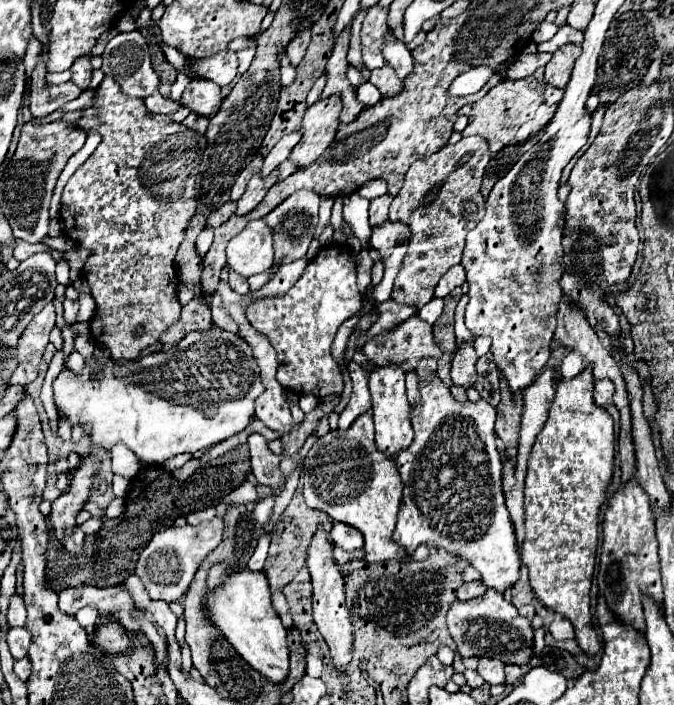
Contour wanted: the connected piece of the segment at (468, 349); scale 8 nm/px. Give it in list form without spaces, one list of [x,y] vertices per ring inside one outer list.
[[[470,342],[458,344],[452,356],[452,372],[450,372],[452,382],[464,388],[472,386],[476,382],[476,368],[474,368],[476,360],[478,360],[478,354]]]

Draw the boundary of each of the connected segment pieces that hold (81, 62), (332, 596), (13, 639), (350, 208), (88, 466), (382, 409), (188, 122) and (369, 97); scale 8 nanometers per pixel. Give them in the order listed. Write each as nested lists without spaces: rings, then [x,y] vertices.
[[[90,54],[86,56],[78,56],[78,62],[74,62],[70,66],[72,72],[72,82],[80,88],[86,90],[90,84],[90,76],[92,76],[92,66],[90,66]]]
[[[318,528],[318,532],[312,536],[310,540],[310,548],[308,548],[308,558],[306,558],[306,566],[310,570],[312,576],[312,586],[314,586],[314,622],[320,630],[320,634],[324,636],[324,640],[330,646],[334,664],[340,668],[344,664],[350,662],[350,650],[352,650],[352,624],[350,624],[350,614],[348,608],[344,604],[344,576],[340,572],[340,566],[334,564],[334,556],[332,556],[334,544],[330,544],[328,534],[324,532],[324,528]]]
[[[26,626],[22,628],[10,628],[7,634],[7,642],[14,660],[19,660],[28,654],[31,642],[31,634]]]
[[[356,192],[344,196],[344,220],[360,242],[368,240],[372,228],[368,224],[368,200],[366,198],[358,196]]]
[[[86,458],[80,462],[78,470],[72,476],[72,486],[58,500],[52,502],[52,510],[48,514],[48,526],[52,534],[62,542],[66,534],[76,528],[76,514],[82,510],[88,500],[90,486],[94,484],[92,476],[98,472],[98,460]]]
[[[396,364],[372,366],[368,370],[368,386],[372,394],[372,414],[376,424],[376,446],[386,456],[396,456],[396,452],[410,446],[414,438],[414,432],[410,426],[410,404],[404,388],[404,370],[396,368]]]
[[[190,112],[190,114],[182,120],[182,124],[184,124],[186,128],[190,128],[190,130],[196,130],[196,132],[202,132],[202,134],[204,134],[204,132],[206,132],[206,126],[208,126],[208,118]]]
[[[364,82],[364,84],[358,88],[358,100],[360,100],[362,104],[366,104],[366,106],[376,104],[380,98],[382,98],[380,92],[378,92],[370,82]]]

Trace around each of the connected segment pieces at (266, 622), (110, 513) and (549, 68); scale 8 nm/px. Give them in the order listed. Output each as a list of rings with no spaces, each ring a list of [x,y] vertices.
[[[224,560],[214,564],[208,570],[206,616],[234,650],[264,678],[278,684],[288,676],[286,628],[270,604],[270,588],[264,572],[250,572],[248,568],[232,570]]]
[[[124,497],[114,498],[112,502],[109,504],[108,508],[104,510],[104,516],[108,516],[108,518],[118,518],[124,513],[126,507],[126,500]]]
[[[566,44],[552,54],[552,60],[544,68],[544,80],[556,88],[564,88],[570,80],[572,66],[580,56],[580,46]]]

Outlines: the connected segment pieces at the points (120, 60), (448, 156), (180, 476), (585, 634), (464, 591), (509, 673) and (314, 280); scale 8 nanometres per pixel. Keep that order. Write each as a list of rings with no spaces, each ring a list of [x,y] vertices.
[[[136,30],[134,32],[120,32],[114,38],[110,38],[110,42],[106,44],[106,50],[102,54],[102,72],[106,76],[114,78],[120,84],[122,92],[126,92],[130,96],[136,96],[140,100],[158,92],[158,86],[160,86],[160,78],[150,64],[148,44],[146,44],[144,36]]]
[[[464,136],[460,142],[446,144],[438,154],[434,152],[410,166],[404,186],[390,206],[390,220],[402,220],[412,232],[402,270],[392,290],[394,302],[414,306],[418,312],[432,300],[440,276],[454,264],[460,264],[464,238],[484,216],[480,182],[488,162],[488,142],[480,136]]]
[[[192,458],[184,466],[175,470],[172,476],[180,481],[187,480],[201,466],[202,462],[200,458]]]
[[[586,366],[572,380],[560,378],[556,382],[556,396],[548,410],[548,420],[530,450],[526,486],[524,486],[524,520],[526,538],[522,546],[522,564],[530,570],[530,586],[542,604],[562,616],[566,616],[574,630],[576,640],[588,656],[594,656],[600,648],[598,630],[590,614],[590,584],[596,564],[598,546],[598,510],[606,498],[606,488],[612,480],[614,468],[614,426],[604,408],[598,408],[592,400],[592,368]]]
[[[474,580],[474,582],[464,582],[458,588],[458,600],[472,600],[478,598],[486,592],[486,586],[482,584],[482,580]]]
[[[514,664],[505,665],[505,684],[514,685],[526,672],[528,671],[528,666],[520,667]]]
[[[346,246],[346,250],[338,252],[336,256],[326,254],[326,252],[318,254],[306,266],[306,272],[302,274],[302,278],[288,290],[286,296],[272,298],[272,300],[258,300],[258,302],[250,304],[250,308],[246,310],[246,316],[248,316],[250,324],[272,342],[272,346],[278,354],[278,362],[284,364],[278,368],[278,374],[276,374],[278,382],[286,390],[292,390],[296,394],[314,394],[316,398],[324,398],[324,396],[342,392],[342,372],[338,370],[338,364],[330,354],[330,346],[332,346],[338,326],[346,318],[356,314],[360,310],[360,306],[362,306],[362,298],[360,298],[360,292],[356,286],[356,258],[350,252],[350,248]]]

